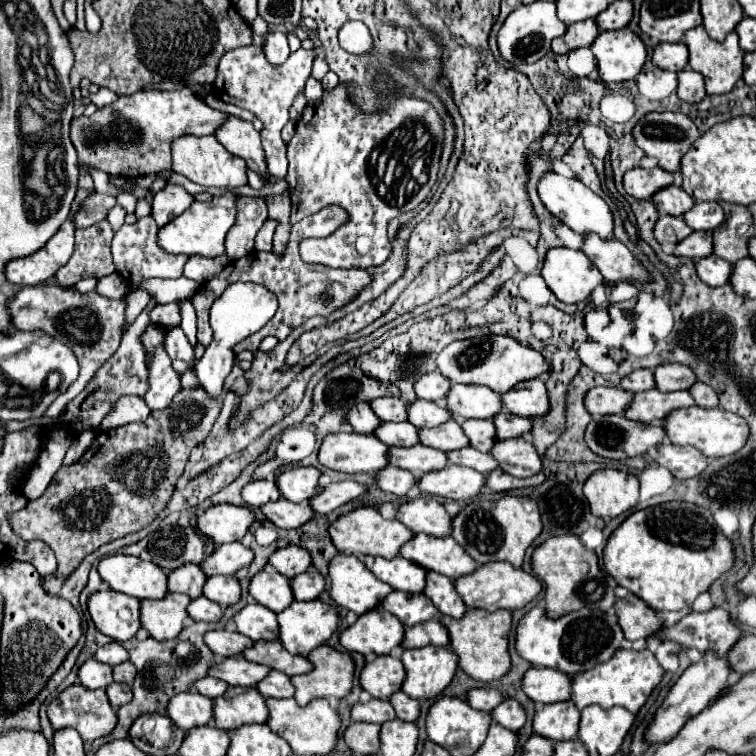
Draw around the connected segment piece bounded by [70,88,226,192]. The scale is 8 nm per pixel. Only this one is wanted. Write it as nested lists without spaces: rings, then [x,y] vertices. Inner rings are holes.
[[[156,88],[140,90],[132,96],[118,96],[116,102],[98,108],[92,116],[72,118],[70,140],[78,152],[78,188],[94,192],[92,176],[86,172],[84,166],[120,178],[140,178],[152,172],[166,170],[172,164],[172,138],[184,134],[214,134],[214,130],[224,122],[224,118],[224,112],[206,106],[190,88],[170,92]],[[120,122],[128,122],[130,126],[118,126]]]

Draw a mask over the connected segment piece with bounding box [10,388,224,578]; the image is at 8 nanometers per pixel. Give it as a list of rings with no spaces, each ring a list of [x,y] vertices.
[[[182,388],[168,408],[152,410],[146,422],[126,424],[100,432],[78,462],[62,466],[56,472],[56,482],[48,486],[40,498],[30,500],[28,508],[22,508],[10,516],[12,530],[25,541],[36,538],[46,542],[54,550],[58,560],[54,578],[68,578],[78,568],[78,564],[102,544],[134,534],[154,522],[154,518],[168,506],[176,482],[184,472],[190,450],[202,444],[202,440],[208,436],[214,420],[218,418],[223,401],[224,394],[204,402],[202,388]]]

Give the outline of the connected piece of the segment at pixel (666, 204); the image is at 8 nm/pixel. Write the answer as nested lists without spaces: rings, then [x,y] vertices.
[[[664,186],[656,196],[652,196],[652,202],[660,214],[670,214],[670,216],[682,216],[688,208],[694,206],[694,200],[680,188],[680,186]]]

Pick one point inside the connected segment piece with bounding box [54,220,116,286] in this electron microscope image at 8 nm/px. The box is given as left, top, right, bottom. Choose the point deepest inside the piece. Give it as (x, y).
(92, 256)

